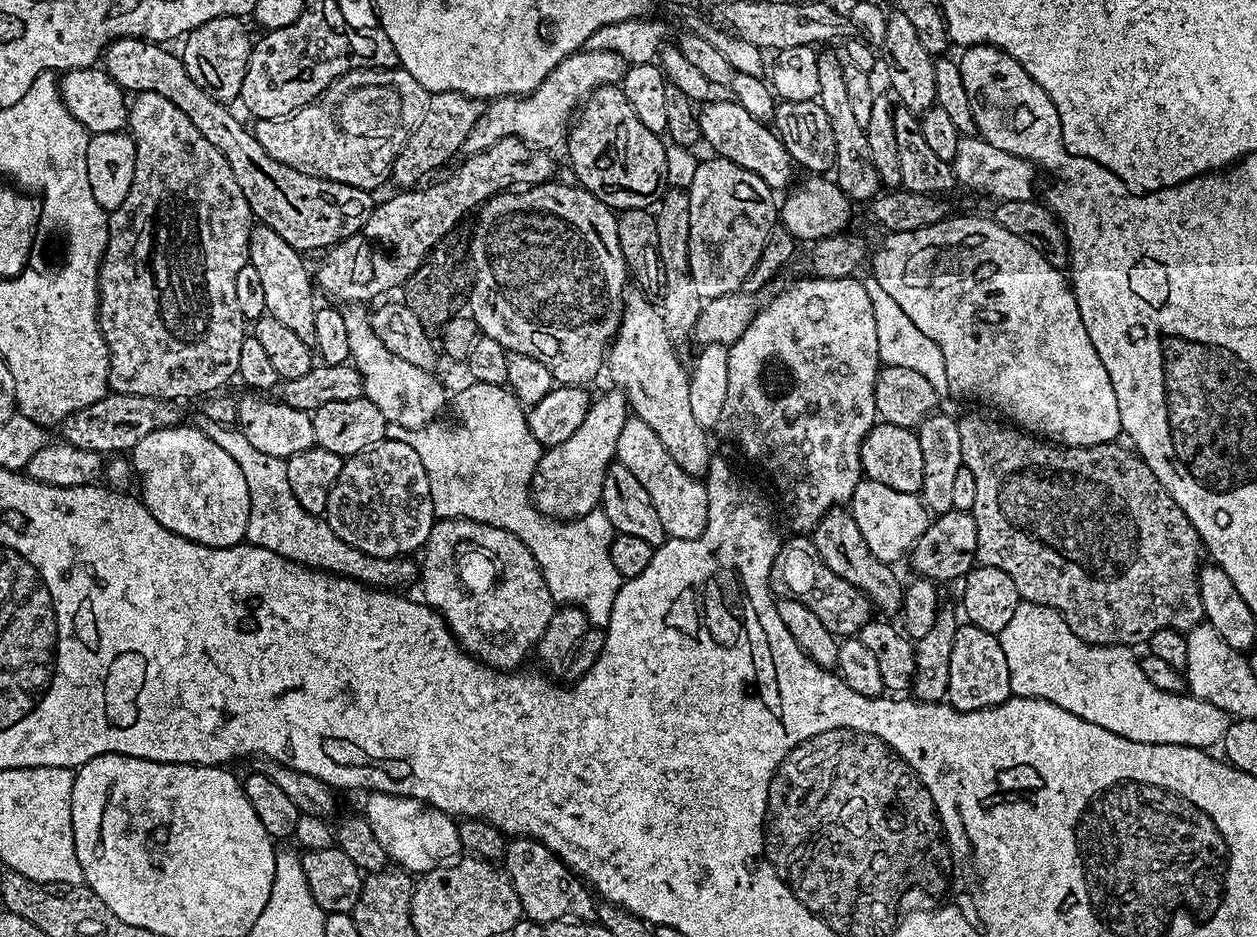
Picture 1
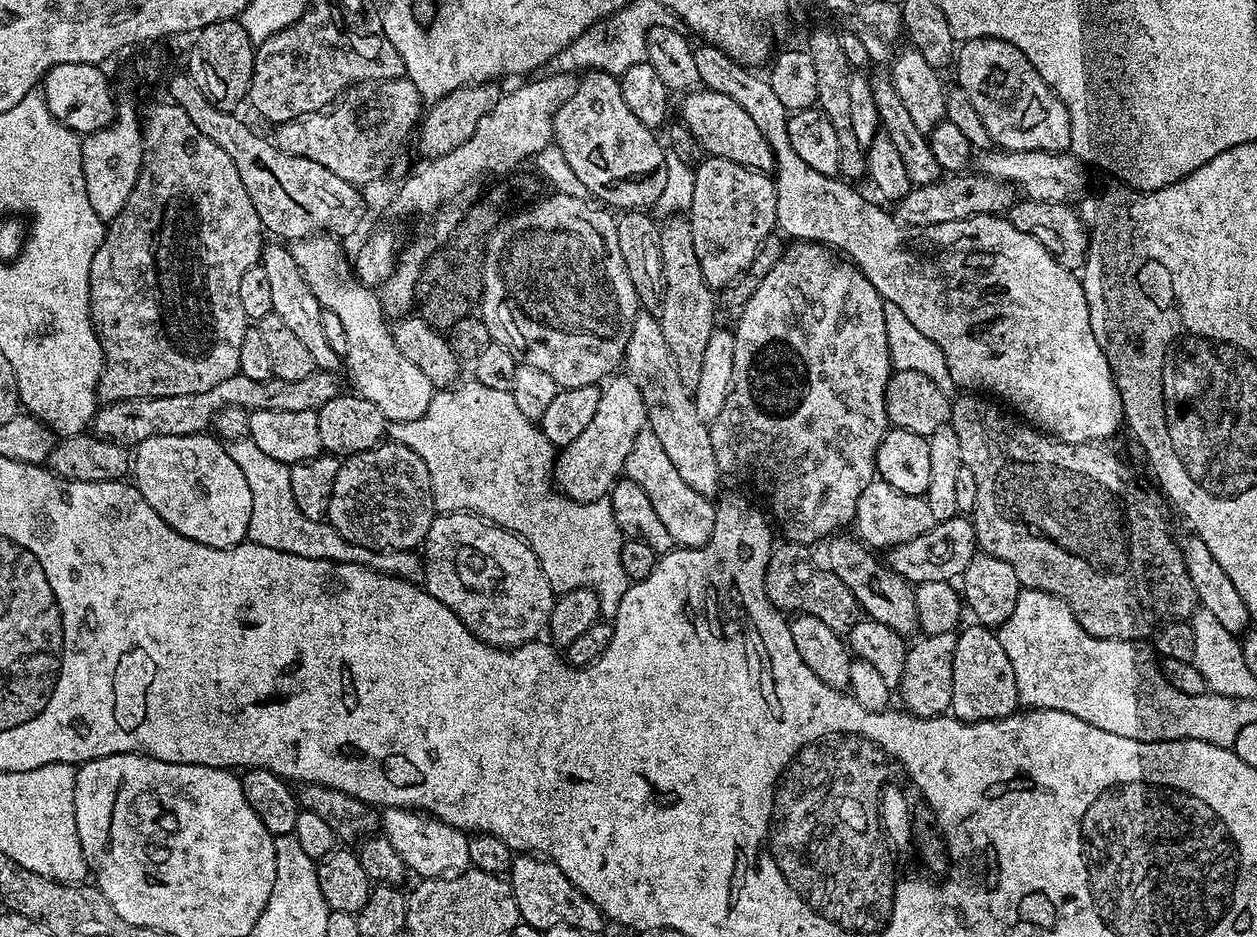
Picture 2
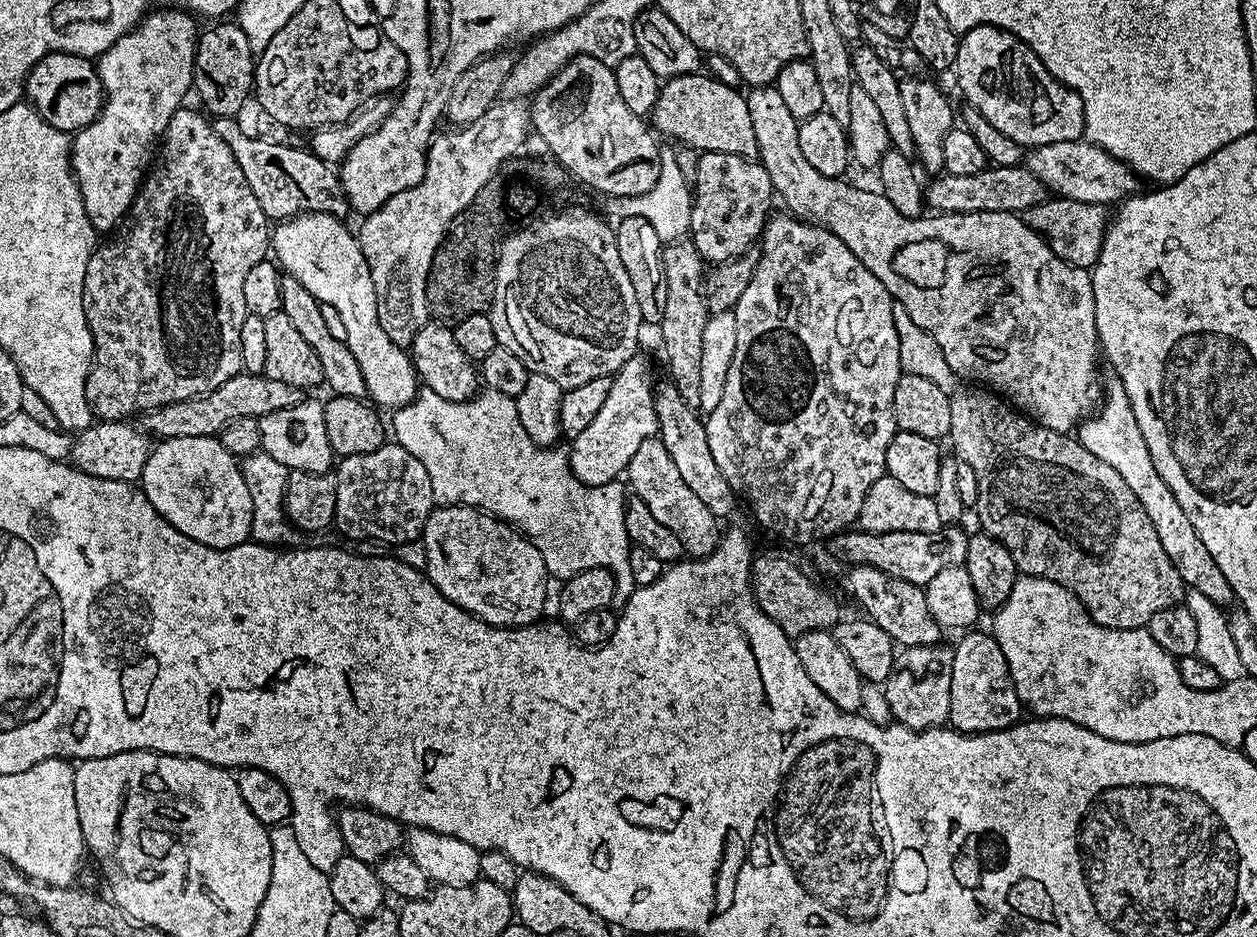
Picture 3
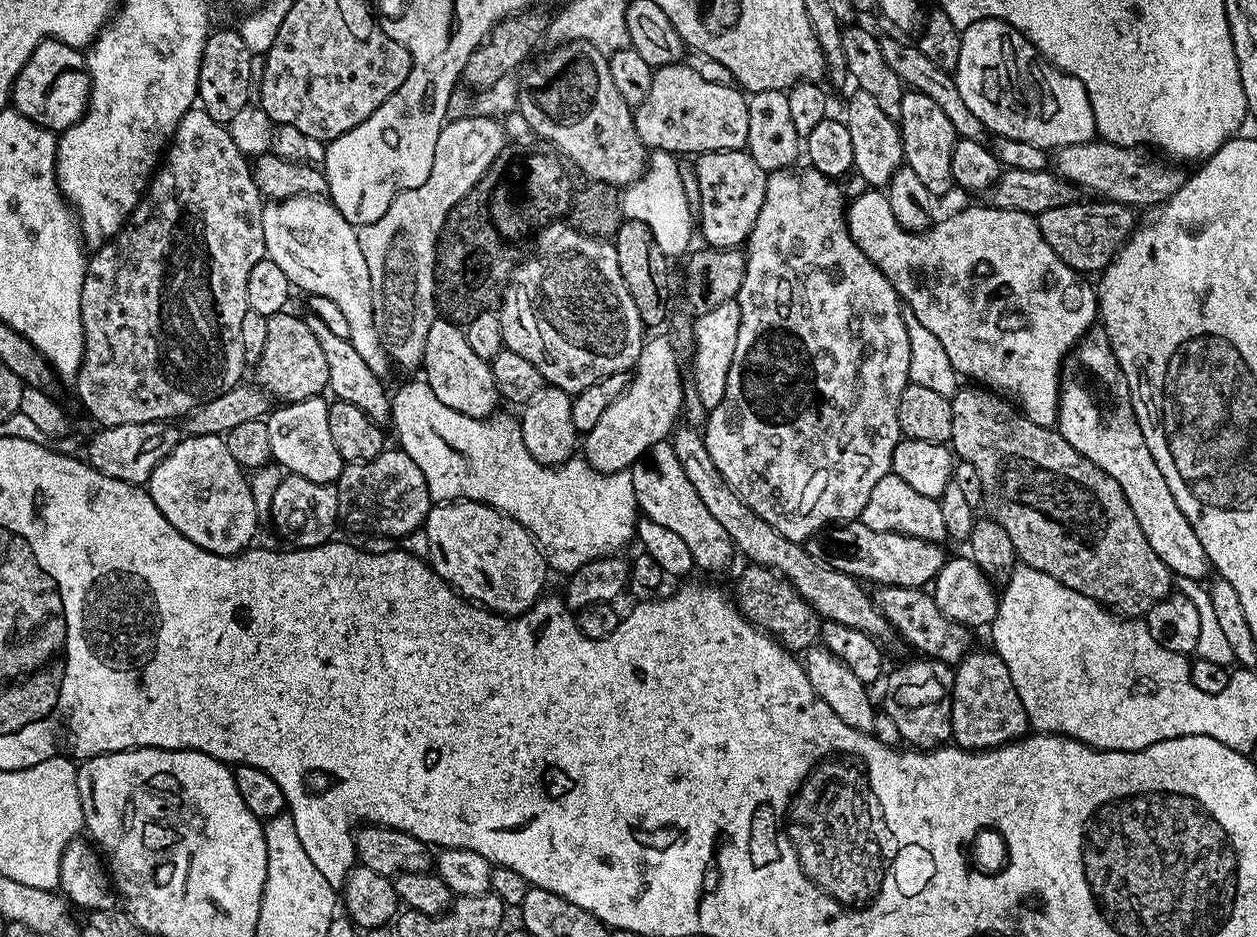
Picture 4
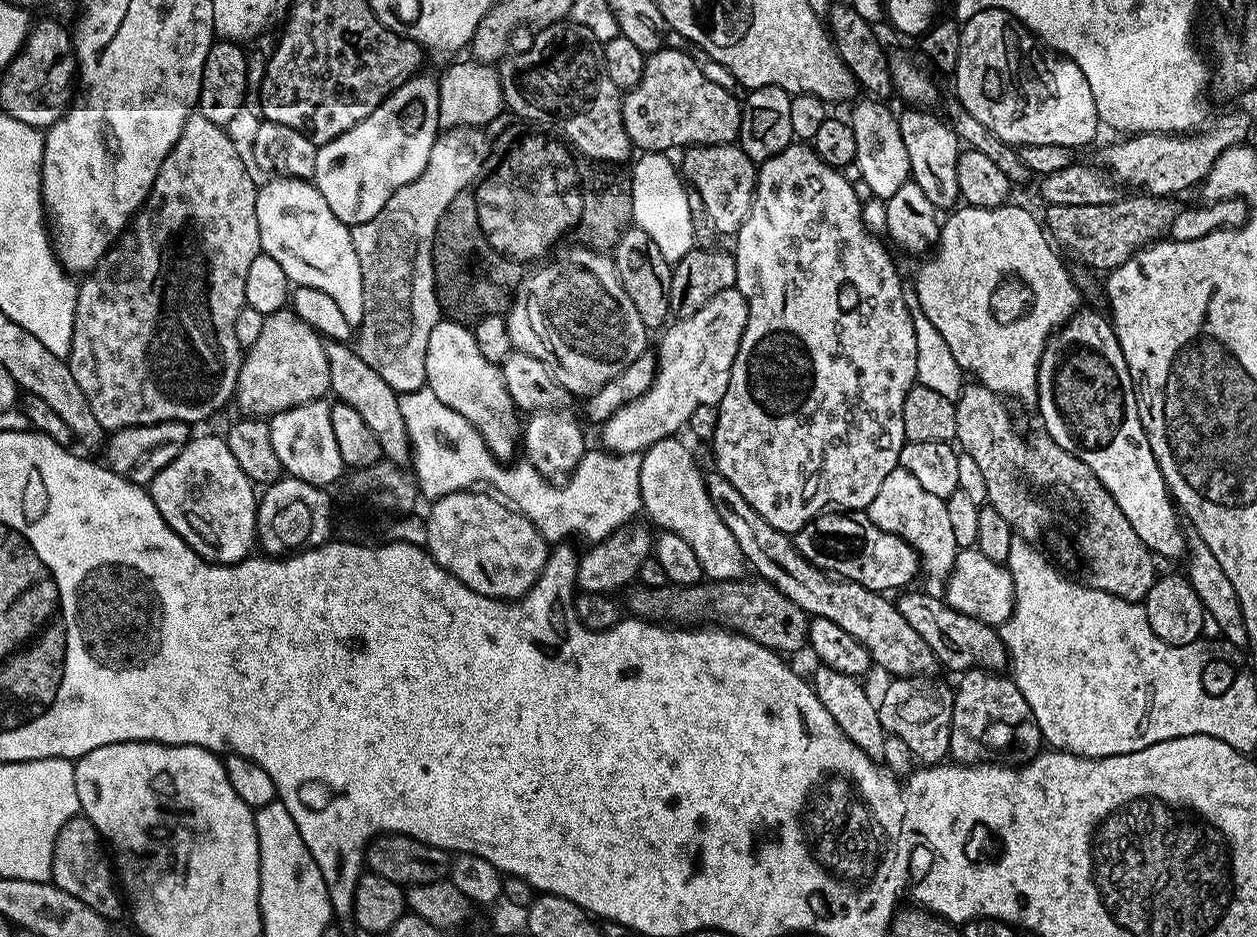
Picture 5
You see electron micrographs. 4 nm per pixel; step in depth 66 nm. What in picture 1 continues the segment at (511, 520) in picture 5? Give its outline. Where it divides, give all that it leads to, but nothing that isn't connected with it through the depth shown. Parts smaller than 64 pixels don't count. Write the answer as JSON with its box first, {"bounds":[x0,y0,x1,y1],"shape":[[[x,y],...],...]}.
{"bounds":[419,519,554,670],"shape":[[[437,519],[430,530],[429,538],[422,547],[424,562],[419,565],[419,587],[424,587],[422,600],[427,607],[435,610],[436,615],[444,619],[445,624],[452,631],[453,637],[459,640],[461,648],[470,656],[476,657],[477,661],[488,665],[493,670],[516,670],[521,667],[524,655],[531,653],[536,647],[536,643],[542,638],[542,630],[546,630],[546,622],[550,622],[554,611],[554,601],[546,582],[542,578],[542,570],[530,554],[530,550],[514,534],[510,534],[501,528],[495,528],[489,524],[479,524],[473,520],[441,520]]]}

